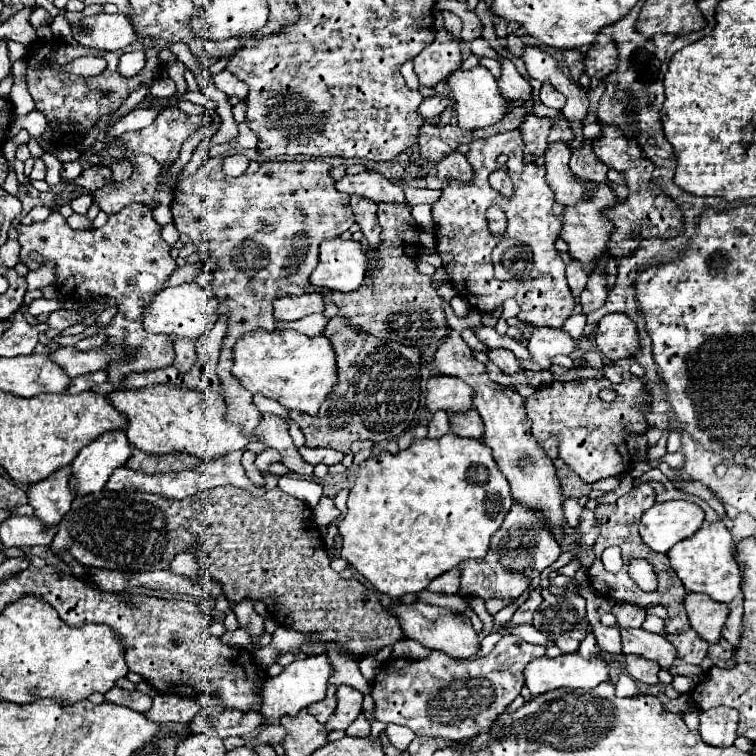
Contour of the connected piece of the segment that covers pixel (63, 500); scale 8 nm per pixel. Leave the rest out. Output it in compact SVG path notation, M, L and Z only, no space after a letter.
M71 466L55 470L55 474L29 488L29 504L35 508L35 516L41 522L49 526L57 524L63 518L63 514L71 508L75 492L71 492L69 488L69 478Z

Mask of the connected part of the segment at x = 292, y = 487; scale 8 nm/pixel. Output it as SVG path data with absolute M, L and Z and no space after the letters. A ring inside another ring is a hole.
M281 476L279 478L279 488L303 502L307 502L311 508L317 506L319 498L321 498L321 486L317 482L304 479L289 478L289 476Z

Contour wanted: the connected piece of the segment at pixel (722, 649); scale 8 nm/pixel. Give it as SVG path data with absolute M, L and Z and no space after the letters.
M719 640L715 644L709 646L709 656L711 658L721 658L721 660L729 660L733 656L733 646L727 644L727 640Z

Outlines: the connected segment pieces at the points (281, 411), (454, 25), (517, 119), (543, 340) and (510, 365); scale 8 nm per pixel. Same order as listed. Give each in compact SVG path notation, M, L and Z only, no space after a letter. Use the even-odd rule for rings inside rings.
M257 394L253 400L255 400L255 406L257 406L261 412L273 412L273 414L281 416L285 422L289 422L289 414L287 414L287 410L285 410L283 406L279 406L275 400L265 398L265 396L259 396L259 394Z
M443 12L443 18L445 18L445 30L449 30L453 36L459 38L459 34L461 34L461 18L455 16L453 12Z
M513 108L511 114L507 114L501 122L497 122L495 126L489 126L489 128L483 128L483 130L475 130L473 136L475 138L489 138L493 134L499 134L499 132L505 132L505 130L515 130L521 126L521 122L525 120L527 112L525 108Z
M537 328L527 342L527 348L529 348L529 352L533 354L533 360L539 366L549 368L551 358L559 356L559 354L569 356L569 352L575 350L575 342L565 330Z
M491 350L489 352L489 360L493 364L497 364L501 368L501 372L505 372L505 374L515 374L521 368L511 350Z

